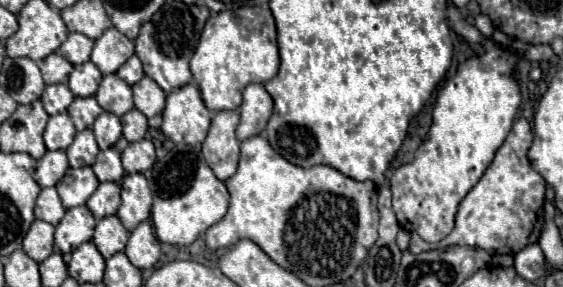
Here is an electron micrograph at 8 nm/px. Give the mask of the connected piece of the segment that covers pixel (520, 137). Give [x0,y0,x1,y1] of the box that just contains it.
[408,118,546,254]

